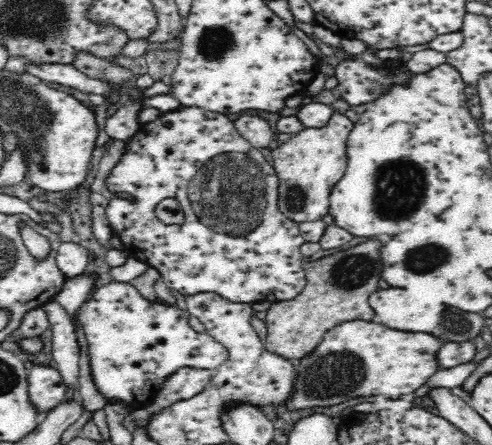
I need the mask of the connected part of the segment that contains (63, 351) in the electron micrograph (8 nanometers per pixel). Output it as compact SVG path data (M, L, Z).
M53 300L48 304L45 304L42 309L49 320L49 332L52 333L52 348L51 353L54 357L54 363L56 363L56 370L60 372L60 376L64 378L64 383L67 387L78 384L78 373L79 373L79 358L80 348L78 346L77 333L75 327L71 321L71 316L60 306L60 303Z

